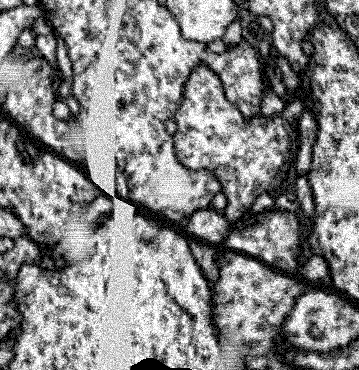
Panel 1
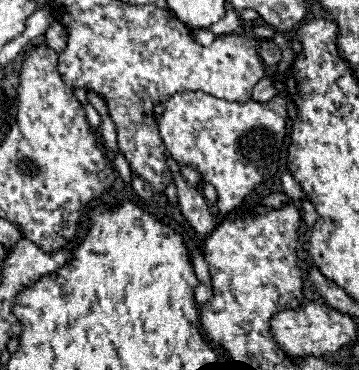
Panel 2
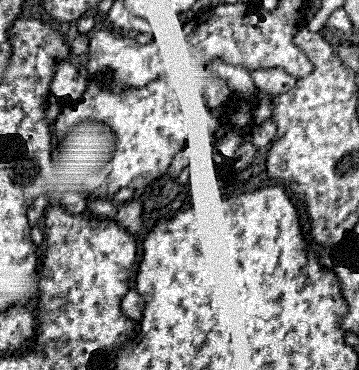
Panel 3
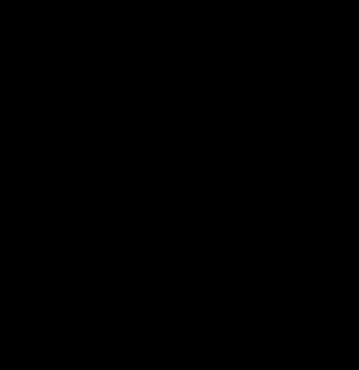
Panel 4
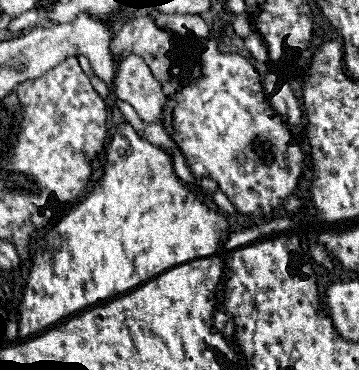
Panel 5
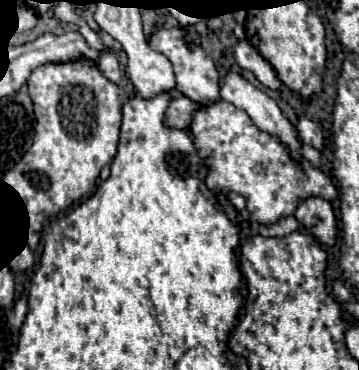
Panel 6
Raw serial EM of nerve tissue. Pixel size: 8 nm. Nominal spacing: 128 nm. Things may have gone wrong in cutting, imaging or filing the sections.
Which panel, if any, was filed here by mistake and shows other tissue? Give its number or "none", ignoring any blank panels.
none

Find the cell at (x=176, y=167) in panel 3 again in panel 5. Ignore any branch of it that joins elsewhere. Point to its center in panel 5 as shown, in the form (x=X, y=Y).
(x=135, y=84)

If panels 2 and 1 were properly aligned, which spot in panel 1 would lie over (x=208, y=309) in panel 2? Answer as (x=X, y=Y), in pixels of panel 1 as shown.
(x=224, y=304)

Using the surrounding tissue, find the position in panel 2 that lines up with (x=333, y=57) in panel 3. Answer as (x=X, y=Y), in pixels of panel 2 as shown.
(x=40, y=62)

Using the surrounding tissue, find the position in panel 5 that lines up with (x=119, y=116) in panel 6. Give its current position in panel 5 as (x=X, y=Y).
(x=105, y=119)

